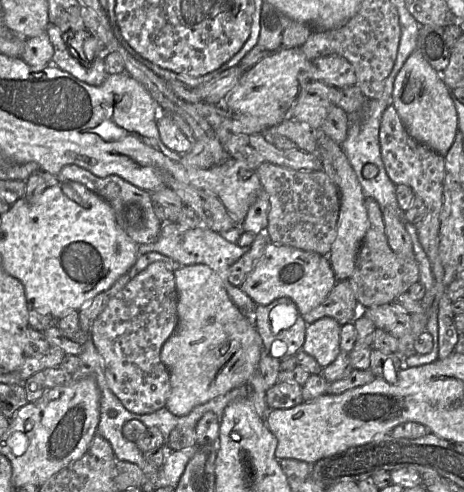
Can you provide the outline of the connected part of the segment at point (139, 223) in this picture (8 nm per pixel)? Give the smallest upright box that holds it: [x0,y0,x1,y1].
[56,164,162,245]

